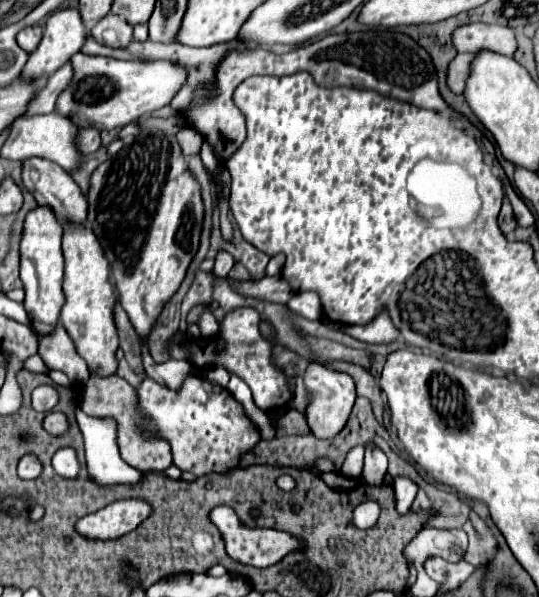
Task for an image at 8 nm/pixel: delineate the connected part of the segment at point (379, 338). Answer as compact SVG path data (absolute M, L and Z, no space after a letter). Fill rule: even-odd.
M381 310L369 324L365 326L347 326L345 332L361 342L367 344L391 344L399 340L399 330L393 324L391 316L387 314L387 310Z

